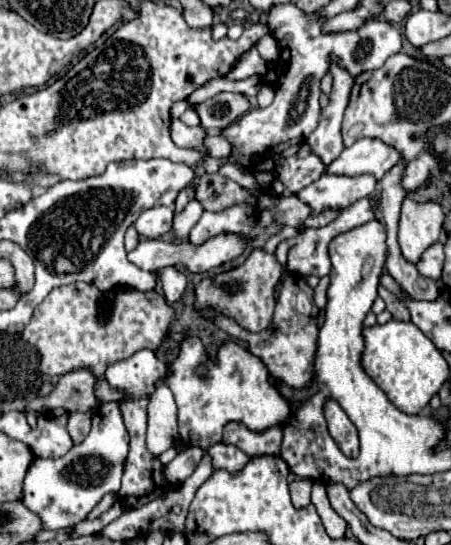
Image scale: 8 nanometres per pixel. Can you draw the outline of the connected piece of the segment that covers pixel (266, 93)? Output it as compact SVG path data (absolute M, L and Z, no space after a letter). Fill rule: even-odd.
M263 84L261 90L259 90L259 94L257 94L257 102L259 102L259 106L261 106L261 108L269 106L269 104L273 102L273 96L275 96L273 86L271 86L271 84Z

